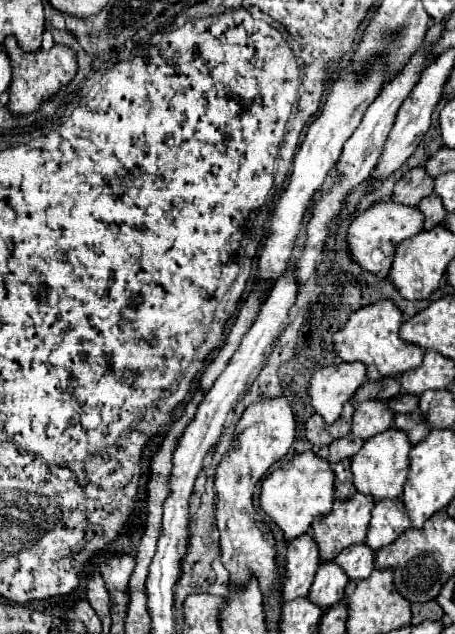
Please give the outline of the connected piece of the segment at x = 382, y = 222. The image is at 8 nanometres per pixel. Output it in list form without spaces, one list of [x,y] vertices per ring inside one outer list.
[[[379,201],[379,203],[373,203],[363,215],[357,215],[351,221],[349,251],[363,269],[367,269],[379,277],[387,277],[391,271],[391,263],[393,263],[397,245],[401,241],[405,241],[407,237],[417,235],[419,231],[423,231],[423,213],[417,207],[399,205],[395,201]]]

